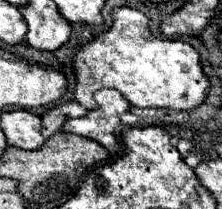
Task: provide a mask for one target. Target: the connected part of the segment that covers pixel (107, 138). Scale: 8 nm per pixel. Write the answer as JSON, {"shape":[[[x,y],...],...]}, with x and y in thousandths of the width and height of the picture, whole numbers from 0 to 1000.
{"shape":[[[518,426],[428,435],[428,483],[446,502],[437,522],[392,531],[392,550],[374,560],[302,569],[275,627],[419,665],[500,732],[545,722],[545,694],[527,665],[527,617],[545,608],[536,550],[581,531],[590,493],[572,493],[572,474],[554,474],[554,455]]]}

